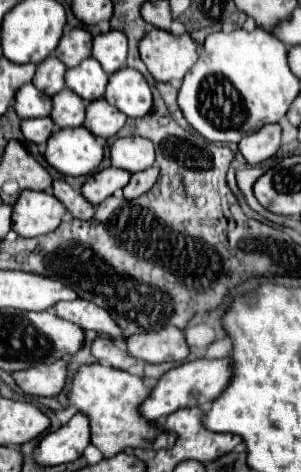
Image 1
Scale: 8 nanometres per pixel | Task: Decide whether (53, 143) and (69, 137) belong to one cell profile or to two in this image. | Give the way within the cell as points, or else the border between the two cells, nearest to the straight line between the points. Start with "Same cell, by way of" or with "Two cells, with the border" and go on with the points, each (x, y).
Same cell, by way of (61, 142)

